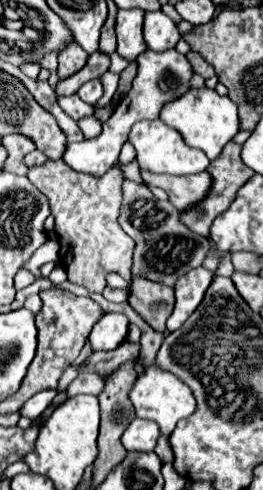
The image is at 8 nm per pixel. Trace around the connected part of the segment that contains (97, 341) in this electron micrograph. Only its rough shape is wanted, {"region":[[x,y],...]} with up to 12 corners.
{"region":[[106,313],[90,333],[92,351],[126,341],[128,319]]}

